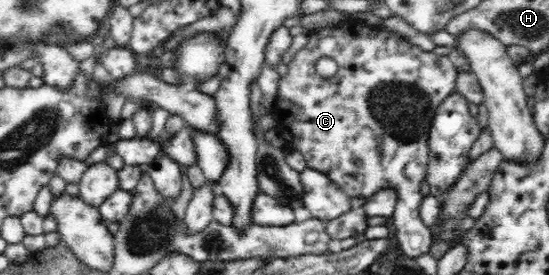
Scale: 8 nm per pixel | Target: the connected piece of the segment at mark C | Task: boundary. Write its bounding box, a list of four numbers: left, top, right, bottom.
[276,21,459,258]

